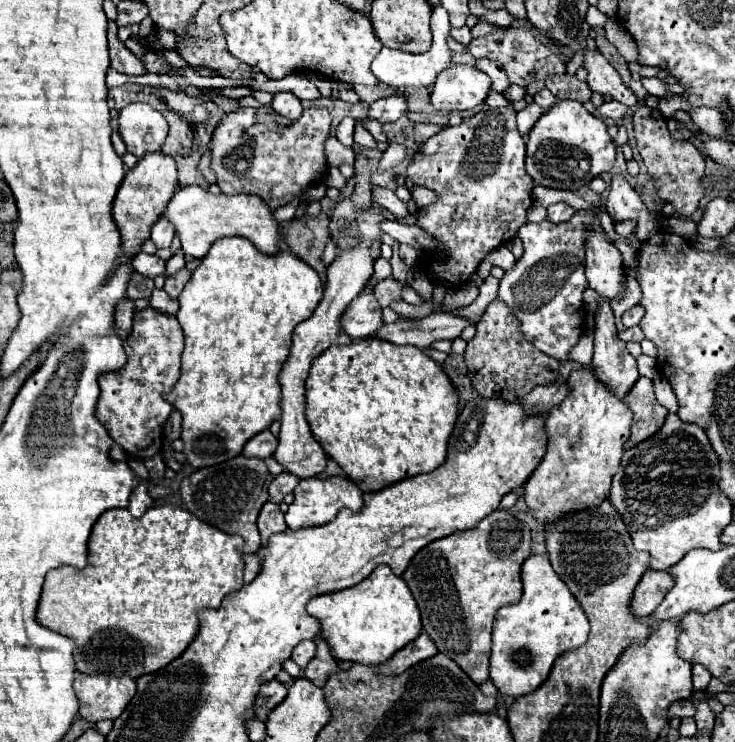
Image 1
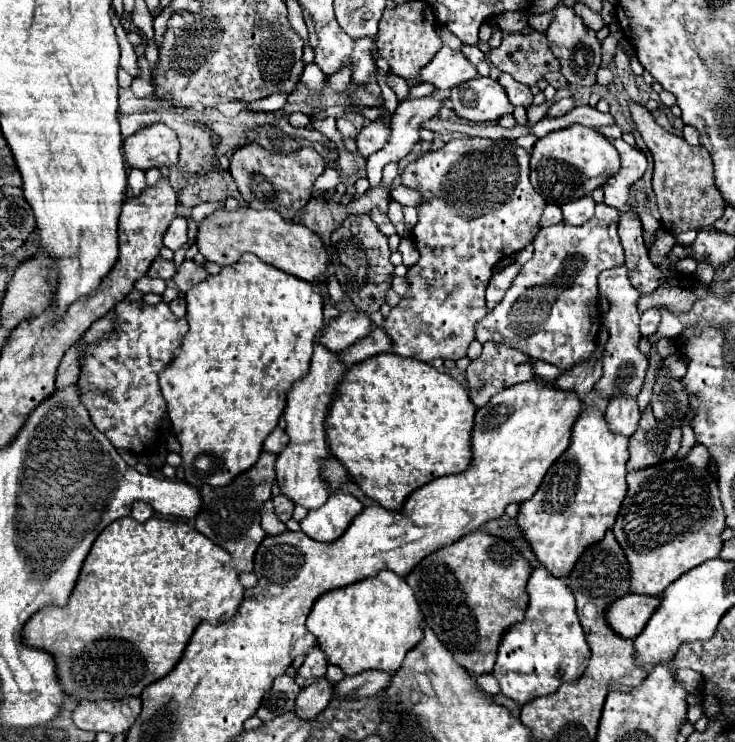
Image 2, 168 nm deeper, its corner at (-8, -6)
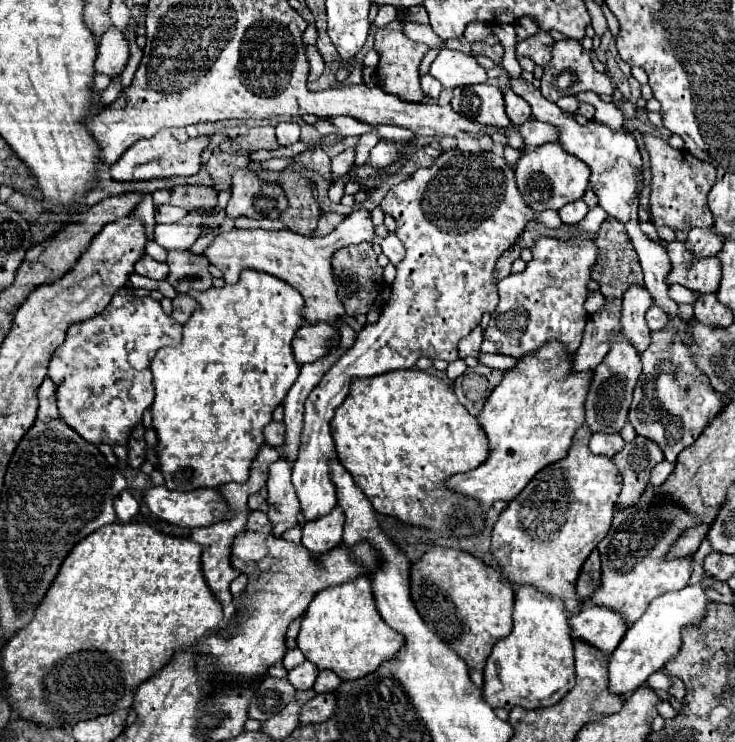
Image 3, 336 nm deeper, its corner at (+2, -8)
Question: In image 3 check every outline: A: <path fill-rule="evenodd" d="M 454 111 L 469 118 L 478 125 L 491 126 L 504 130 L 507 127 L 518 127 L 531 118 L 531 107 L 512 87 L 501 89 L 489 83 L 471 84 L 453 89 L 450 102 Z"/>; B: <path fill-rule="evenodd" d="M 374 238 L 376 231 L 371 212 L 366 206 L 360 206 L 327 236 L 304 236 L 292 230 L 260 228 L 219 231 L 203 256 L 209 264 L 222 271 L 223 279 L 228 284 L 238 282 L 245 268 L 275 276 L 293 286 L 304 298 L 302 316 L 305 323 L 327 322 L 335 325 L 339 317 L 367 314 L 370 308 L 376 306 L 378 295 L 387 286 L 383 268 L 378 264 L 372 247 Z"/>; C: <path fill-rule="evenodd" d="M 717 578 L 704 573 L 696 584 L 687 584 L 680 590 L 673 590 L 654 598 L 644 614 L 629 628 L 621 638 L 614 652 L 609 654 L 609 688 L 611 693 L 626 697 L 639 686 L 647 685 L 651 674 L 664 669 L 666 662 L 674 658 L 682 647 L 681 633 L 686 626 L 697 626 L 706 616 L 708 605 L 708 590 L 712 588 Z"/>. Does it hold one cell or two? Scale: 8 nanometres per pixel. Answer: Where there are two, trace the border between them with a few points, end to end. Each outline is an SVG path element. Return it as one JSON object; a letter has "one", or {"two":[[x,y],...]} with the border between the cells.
{"A":{"two":[[501,89],[505,114],[512,126]]},"B":{"two":[[371,243],[349,243],[340,246],[331,255],[330,264],[336,294],[345,314]]},"C":"one"}

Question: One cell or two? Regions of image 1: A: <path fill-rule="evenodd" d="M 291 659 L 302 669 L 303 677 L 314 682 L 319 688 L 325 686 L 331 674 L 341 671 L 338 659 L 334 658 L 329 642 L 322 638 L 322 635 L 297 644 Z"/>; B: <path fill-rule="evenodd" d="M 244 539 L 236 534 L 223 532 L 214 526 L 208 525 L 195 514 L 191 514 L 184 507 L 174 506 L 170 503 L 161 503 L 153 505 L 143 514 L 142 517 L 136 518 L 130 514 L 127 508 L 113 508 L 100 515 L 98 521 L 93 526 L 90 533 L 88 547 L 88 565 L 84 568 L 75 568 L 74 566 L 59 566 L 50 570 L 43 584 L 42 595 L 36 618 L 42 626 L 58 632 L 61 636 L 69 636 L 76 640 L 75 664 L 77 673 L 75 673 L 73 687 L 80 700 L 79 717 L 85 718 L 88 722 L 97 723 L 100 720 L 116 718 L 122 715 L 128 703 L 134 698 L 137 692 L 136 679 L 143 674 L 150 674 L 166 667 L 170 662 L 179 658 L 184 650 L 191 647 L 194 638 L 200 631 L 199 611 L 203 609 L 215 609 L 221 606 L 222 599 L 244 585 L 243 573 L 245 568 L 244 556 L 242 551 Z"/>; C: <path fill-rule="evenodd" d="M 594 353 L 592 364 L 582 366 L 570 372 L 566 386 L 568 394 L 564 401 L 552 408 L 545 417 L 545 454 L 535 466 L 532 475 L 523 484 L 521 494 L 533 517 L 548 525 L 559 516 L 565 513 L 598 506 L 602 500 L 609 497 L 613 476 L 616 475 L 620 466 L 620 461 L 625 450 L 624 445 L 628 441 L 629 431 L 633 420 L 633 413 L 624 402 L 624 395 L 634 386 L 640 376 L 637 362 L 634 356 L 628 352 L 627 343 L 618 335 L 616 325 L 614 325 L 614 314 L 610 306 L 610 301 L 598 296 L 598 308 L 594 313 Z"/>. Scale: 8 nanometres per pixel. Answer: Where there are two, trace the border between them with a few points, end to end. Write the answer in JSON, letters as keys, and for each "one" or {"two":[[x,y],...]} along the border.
{"A":{"two":[[314,639],[315,651],[302,670]]},"B":{"two":[[77,672],[127,673],[135,679]]},"C":{"two":[[591,365],[590,367],[594,373],[622,399]]}}

